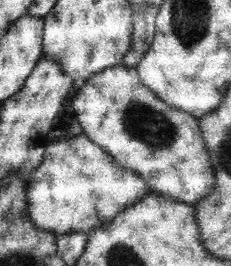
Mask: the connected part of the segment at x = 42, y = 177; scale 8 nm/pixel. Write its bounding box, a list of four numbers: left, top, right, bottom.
[26,134,151,236]

